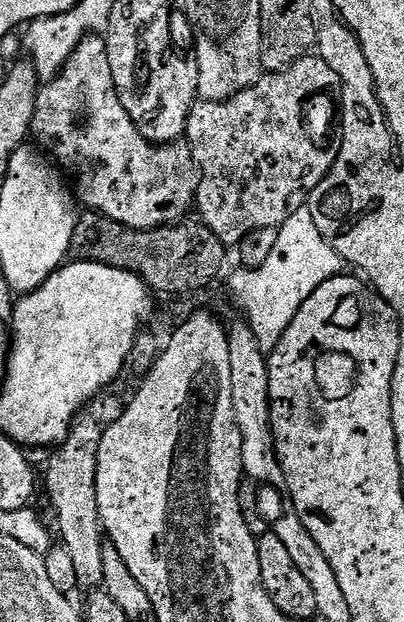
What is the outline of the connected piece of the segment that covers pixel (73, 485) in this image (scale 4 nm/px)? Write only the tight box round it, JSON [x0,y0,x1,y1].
[48,411,104,589]

